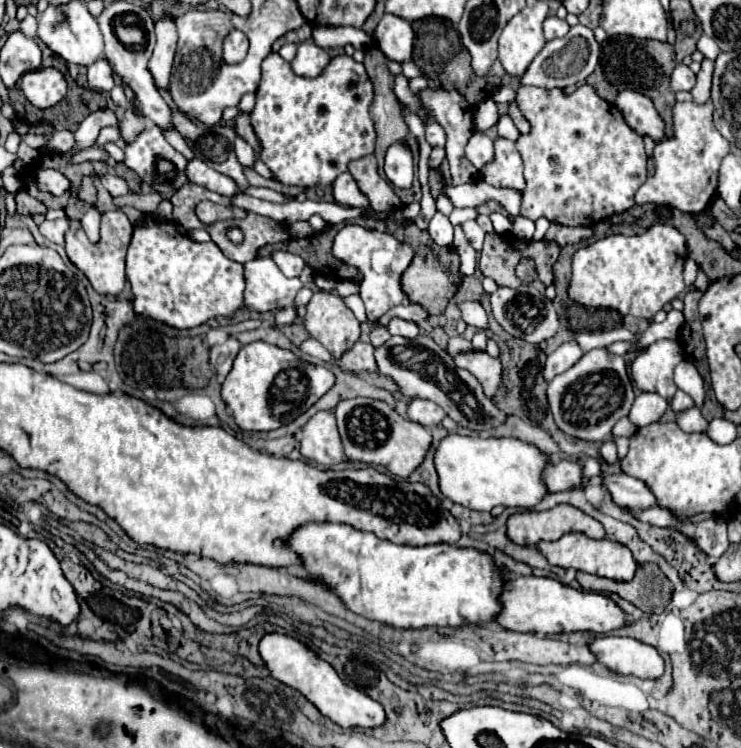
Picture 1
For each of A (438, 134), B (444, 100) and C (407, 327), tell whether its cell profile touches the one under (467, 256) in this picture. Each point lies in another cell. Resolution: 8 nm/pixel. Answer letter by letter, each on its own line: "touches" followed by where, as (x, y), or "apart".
A: apart
B: apart
C: apart

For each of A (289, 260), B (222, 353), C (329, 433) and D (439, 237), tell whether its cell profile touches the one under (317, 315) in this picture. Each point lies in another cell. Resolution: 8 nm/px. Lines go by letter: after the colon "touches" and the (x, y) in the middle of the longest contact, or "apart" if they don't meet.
A: apart
B: apart
C: apart
D: apart

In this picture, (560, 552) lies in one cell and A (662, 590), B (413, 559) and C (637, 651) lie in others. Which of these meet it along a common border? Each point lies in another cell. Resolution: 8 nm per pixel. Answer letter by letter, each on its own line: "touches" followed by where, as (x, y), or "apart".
A: touches (609, 578)
B: apart
C: apart

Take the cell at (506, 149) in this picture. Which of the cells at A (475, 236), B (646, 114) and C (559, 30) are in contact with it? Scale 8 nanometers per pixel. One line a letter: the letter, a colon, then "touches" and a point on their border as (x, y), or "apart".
A: apart
B: apart
C: apart

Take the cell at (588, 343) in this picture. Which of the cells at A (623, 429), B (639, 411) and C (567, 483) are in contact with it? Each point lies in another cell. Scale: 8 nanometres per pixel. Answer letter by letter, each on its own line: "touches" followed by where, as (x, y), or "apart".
A: apart
B: apart
C: apart

